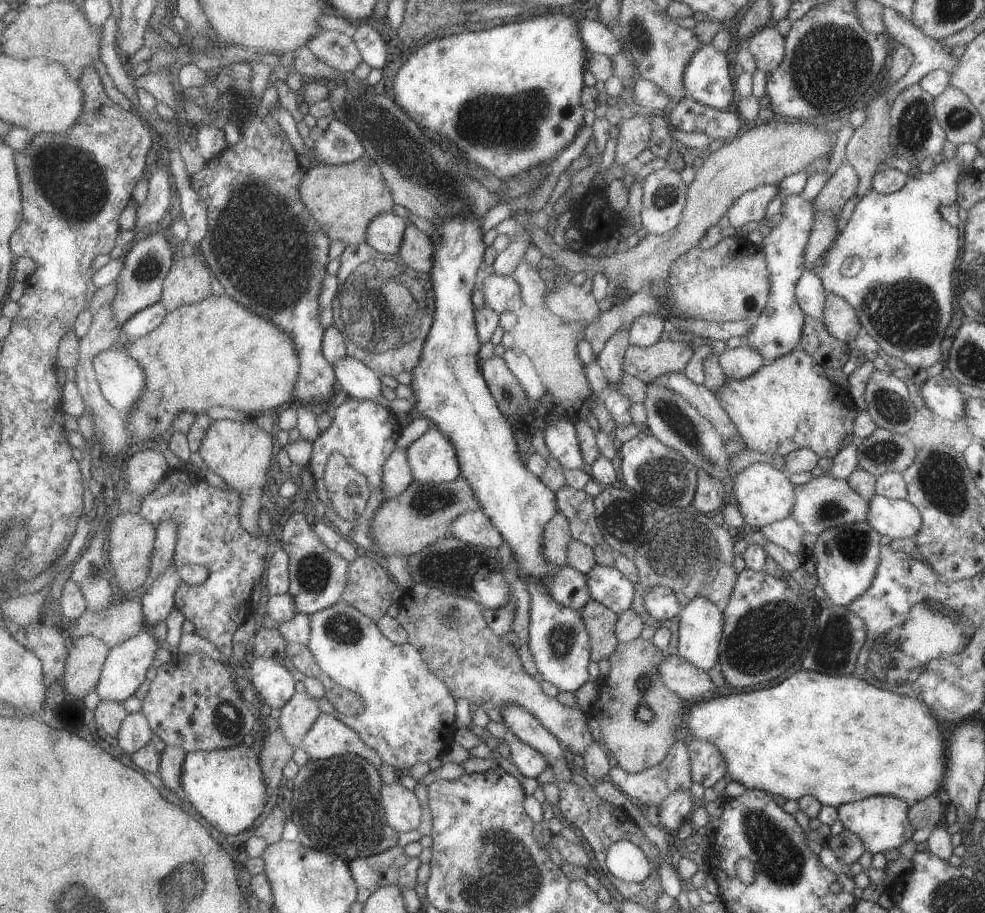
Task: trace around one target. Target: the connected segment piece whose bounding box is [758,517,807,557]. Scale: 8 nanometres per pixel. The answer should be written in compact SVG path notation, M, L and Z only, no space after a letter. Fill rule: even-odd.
M791 517L772 522L771 524L762 526L759 530L767 540L773 542L777 546L783 547L789 554L802 555L807 554L805 547L801 543L801 536L805 534L799 524Z

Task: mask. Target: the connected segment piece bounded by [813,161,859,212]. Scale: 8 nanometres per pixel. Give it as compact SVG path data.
M843 162L832 176L824 182L823 188L819 190L813 200L815 212L835 212L857 192L857 172L847 162Z

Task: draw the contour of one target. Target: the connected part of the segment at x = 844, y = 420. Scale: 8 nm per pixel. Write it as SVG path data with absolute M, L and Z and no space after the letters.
M796 349L773 362L765 363L749 378L729 380L725 377L725 384L714 395L747 449L771 455L779 454L782 457L805 447L818 457L833 459L841 442L847 435L853 435L853 420L859 411L845 387L830 382L820 364L815 364L809 354Z

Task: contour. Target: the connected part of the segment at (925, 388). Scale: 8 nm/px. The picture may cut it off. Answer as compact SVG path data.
M935 375L921 384L919 394L936 417L948 421L964 418L965 397L951 384L951 380Z

